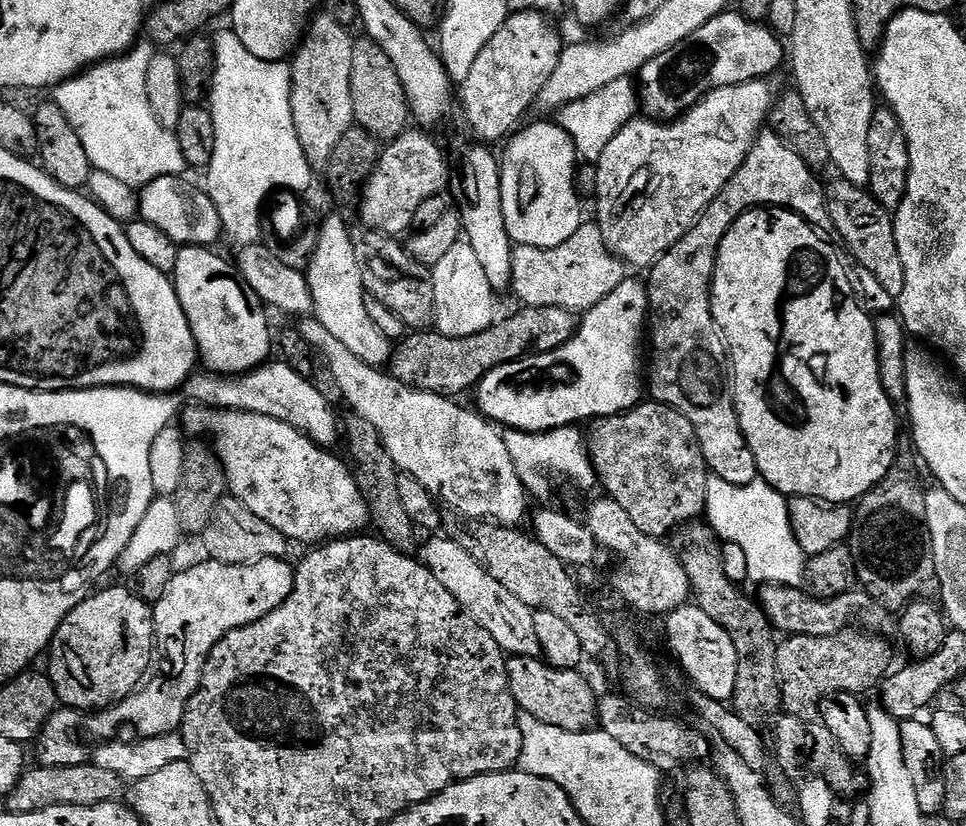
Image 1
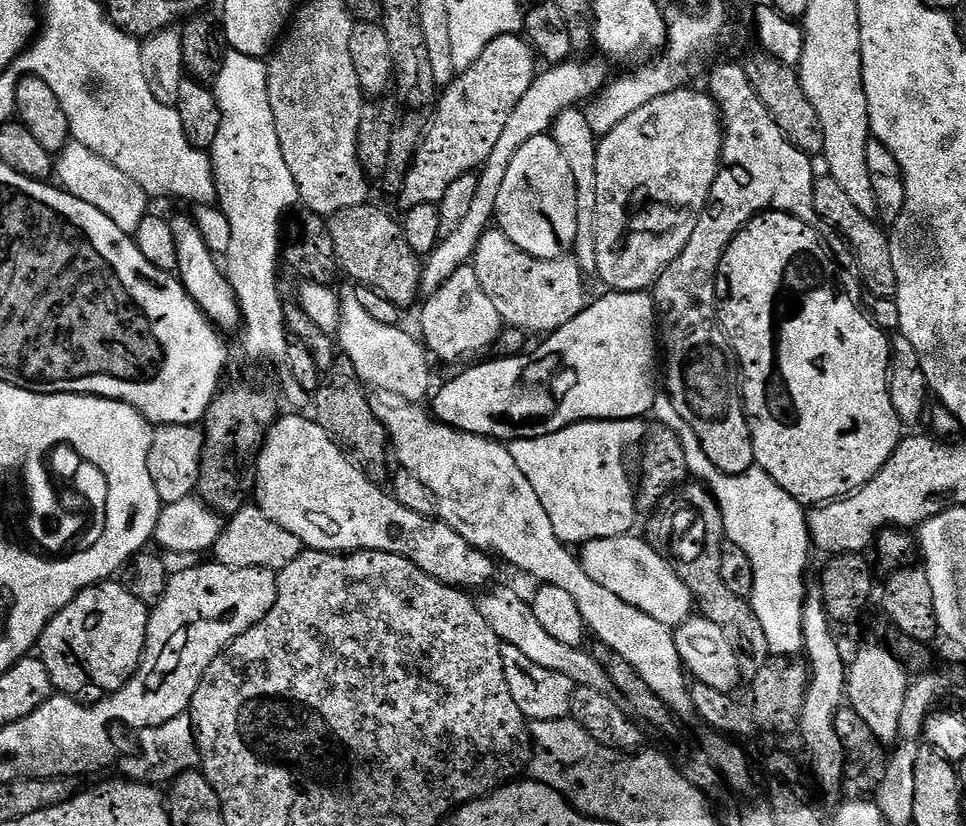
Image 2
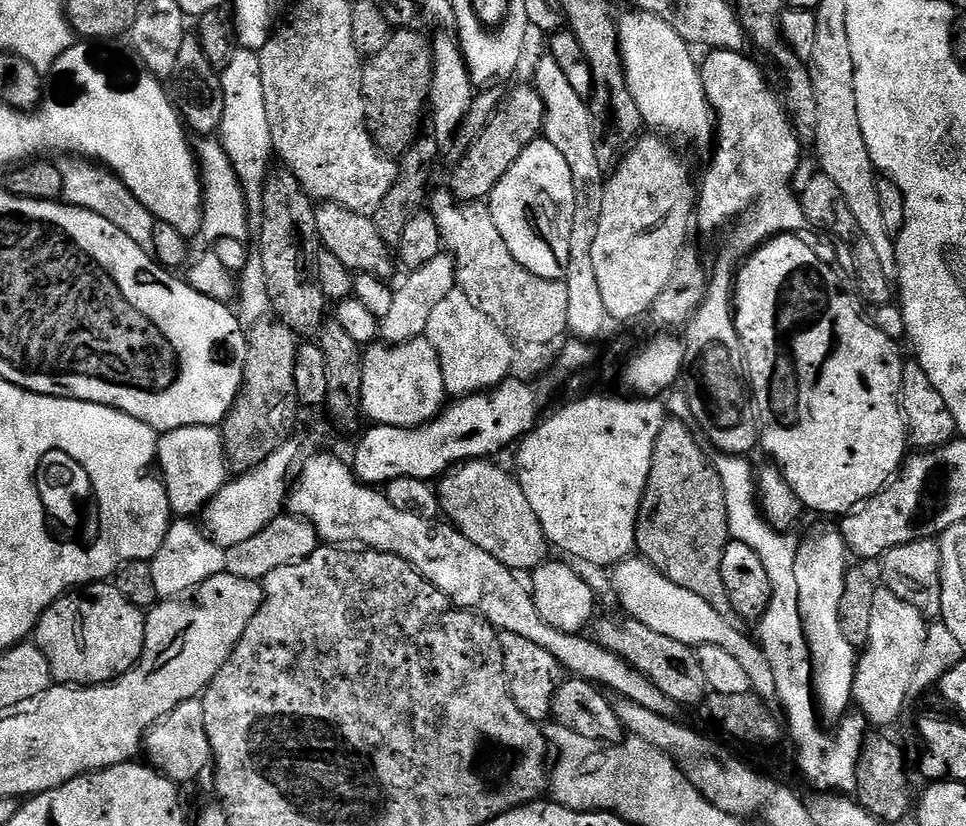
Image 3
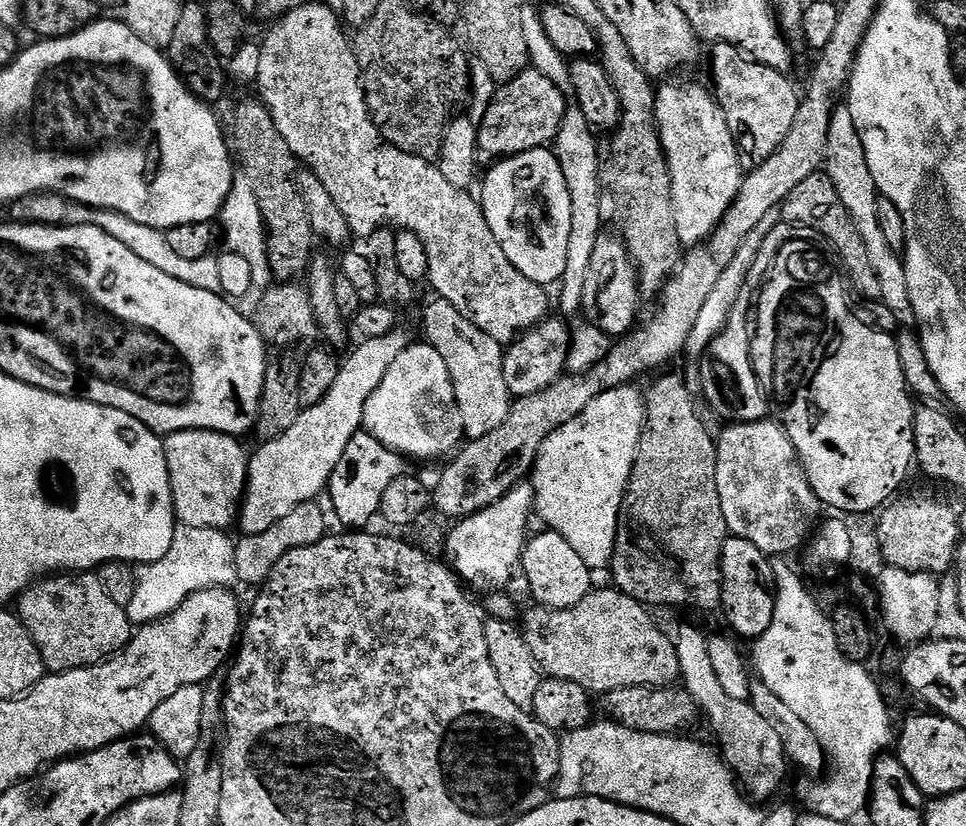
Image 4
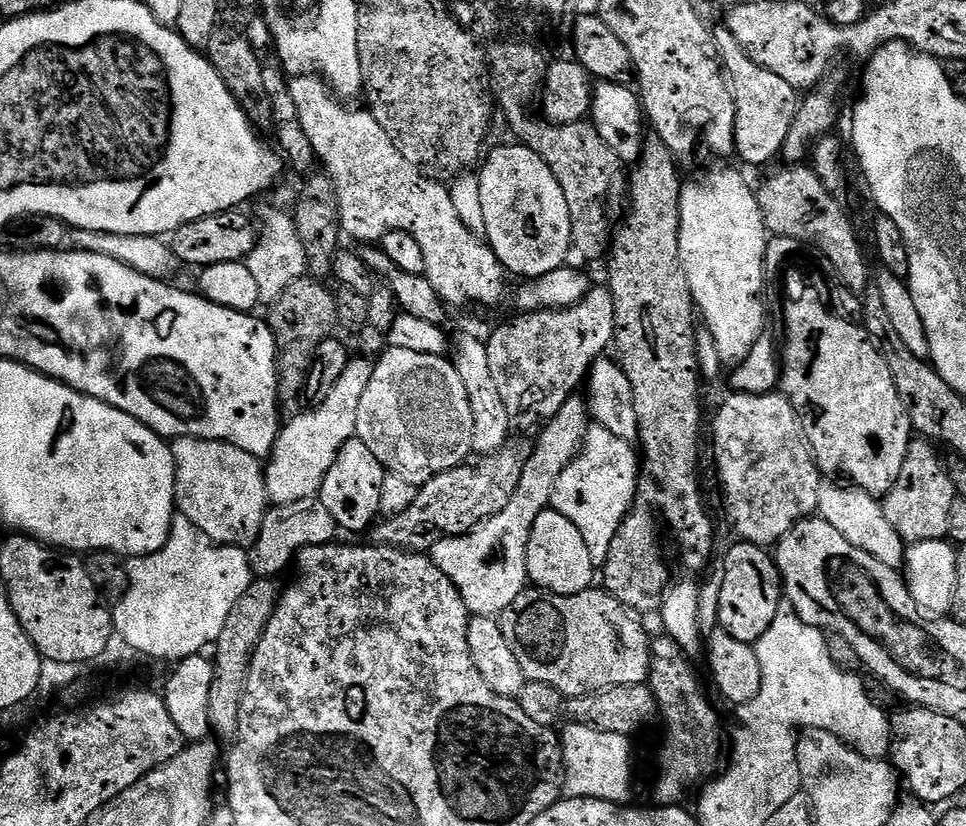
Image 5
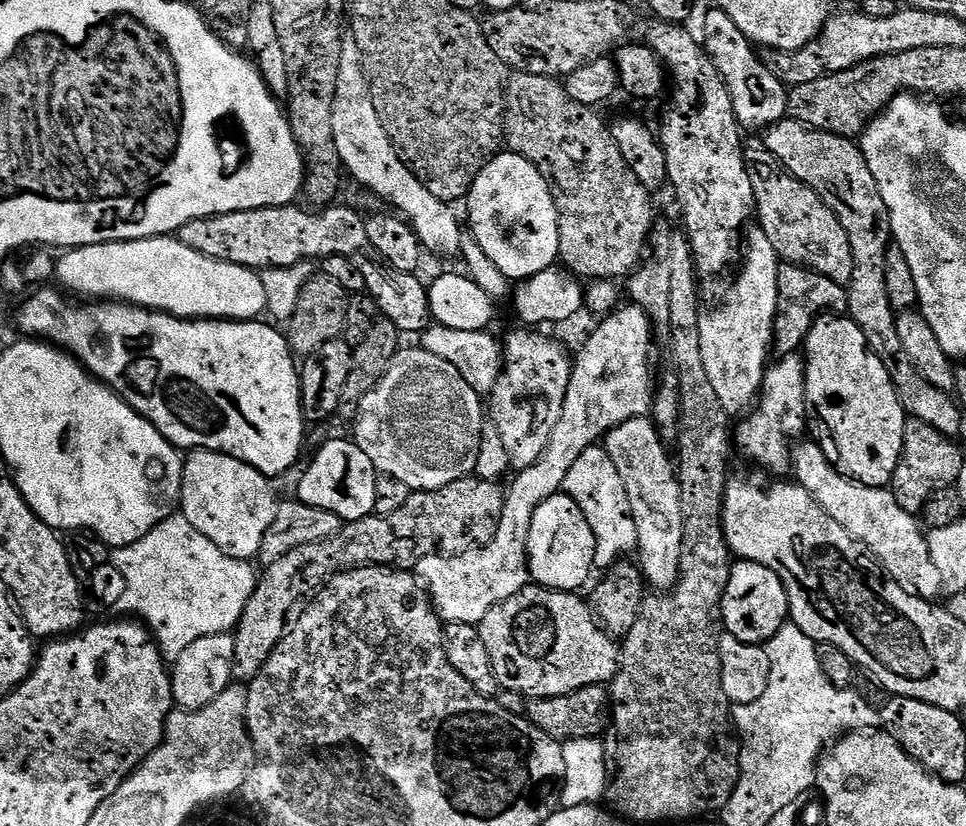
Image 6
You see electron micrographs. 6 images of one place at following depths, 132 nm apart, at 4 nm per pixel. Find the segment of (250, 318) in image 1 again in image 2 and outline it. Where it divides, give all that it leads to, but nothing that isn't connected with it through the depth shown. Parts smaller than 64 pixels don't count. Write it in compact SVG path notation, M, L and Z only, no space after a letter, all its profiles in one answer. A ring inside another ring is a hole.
M191 215L180 216L171 221L174 238L178 242L178 279L187 288L190 298L202 309L205 316L216 325L217 329L239 329L242 324L240 303L234 290L229 286L225 273L216 265L217 257L208 249L195 219Z

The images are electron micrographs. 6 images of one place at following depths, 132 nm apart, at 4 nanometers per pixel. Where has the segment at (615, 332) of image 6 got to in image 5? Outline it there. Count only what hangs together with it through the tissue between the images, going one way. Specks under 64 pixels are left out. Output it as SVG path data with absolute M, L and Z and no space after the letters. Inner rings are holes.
M572 395L564 403L562 410L554 419L547 421L539 429L540 437L535 437L530 454L530 462L526 462L526 470L522 470L522 482L518 482L518 490L510 502L506 502L506 510L494 514L478 526L474 526L461 536L448 536L430 549L430 558L454 582L458 594L466 602L472 616L495 616L501 612L529 587L528 579L528 543L534 530L534 522L538 514L542 514L552 502L552 491L568 463L576 457L584 436L590 427L590 411L579 395Z

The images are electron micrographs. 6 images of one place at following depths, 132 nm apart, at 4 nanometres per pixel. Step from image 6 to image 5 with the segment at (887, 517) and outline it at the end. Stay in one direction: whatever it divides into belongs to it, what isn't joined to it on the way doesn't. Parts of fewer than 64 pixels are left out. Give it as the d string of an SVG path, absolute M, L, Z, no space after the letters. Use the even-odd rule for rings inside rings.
M828 482L821 487L816 511L819 519L830 522L830 526L834 526L834 530L838 530L838 534L842 534L846 542L850 542L850 546L866 550L866 554L878 558L878 562L886 562L886 566L891 568L899 569L903 565L906 542L898 534L898 530L890 526L883 503L877 497L855 486L841 486L836 482Z

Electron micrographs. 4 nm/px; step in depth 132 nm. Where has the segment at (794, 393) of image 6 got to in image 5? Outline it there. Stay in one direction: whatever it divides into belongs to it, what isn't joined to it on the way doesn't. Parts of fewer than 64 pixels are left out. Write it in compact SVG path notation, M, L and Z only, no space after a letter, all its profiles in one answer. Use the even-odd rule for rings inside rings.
M773 390L762 394L736 392L724 400L712 424L712 452L716 455L716 472L724 491L724 512L741 541L761 546L775 546L804 520L817 515L816 507L822 487L822 473L804 438L800 419L788 397Z

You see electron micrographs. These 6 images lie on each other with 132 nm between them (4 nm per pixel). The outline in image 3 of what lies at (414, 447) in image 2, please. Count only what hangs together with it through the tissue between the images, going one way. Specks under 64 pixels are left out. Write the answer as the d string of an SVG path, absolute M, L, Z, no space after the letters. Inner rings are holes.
M488 458L466 460L463 464L456 465L447 474L439 477L440 506L443 515L456 525L463 536L470 538L470 542L474 542L474 546L482 546L482 550L494 554L494 558L498 558L498 562L502 562L507 568L524 574L549 559L550 545L538 522L538 514L534 514L530 502L526 500L526 494L522 490L520 481L509 469L507 472L506 469L499 468L498 465L492 463L496 462Z

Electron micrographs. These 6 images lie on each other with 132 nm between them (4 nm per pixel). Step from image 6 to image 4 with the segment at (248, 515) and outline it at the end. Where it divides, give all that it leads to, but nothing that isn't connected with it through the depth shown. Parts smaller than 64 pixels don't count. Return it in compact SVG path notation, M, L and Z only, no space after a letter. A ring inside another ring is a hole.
M195 428L169 432L164 440L166 466L170 474L172 511L177 521L199 528L231 529L238 516L244 487L248 485L249 453L235 436Z

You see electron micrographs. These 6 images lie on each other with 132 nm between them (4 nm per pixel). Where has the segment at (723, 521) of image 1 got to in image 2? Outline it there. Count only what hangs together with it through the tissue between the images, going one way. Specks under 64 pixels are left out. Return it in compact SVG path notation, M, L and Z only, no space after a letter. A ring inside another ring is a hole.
M667 394L657 395L650 413L651 419L656 419L657 425L669 428L682 442L682 454L686 454L688 476L695 478L711 492L720 506L720 513L724 519L724 534L727 543L739 546L746 550L746 558L750 558L750 566L754 566L754 590L750 603L754 614L758 614L758 622L762 622L762 630L766 630L768 651L776 658L796 658L804 650L804 631L802 630L802 610L806 599L806 583L804 575L808 572L808 551L813 551L812 537L808 535L808 513L805 505L796 501L793 496L786 494L770 474L766 474L757 467L752 467L749 472L727 476L710 458L706 458L706 450L698 442L698 434L682 414L678 414L678 406Z

